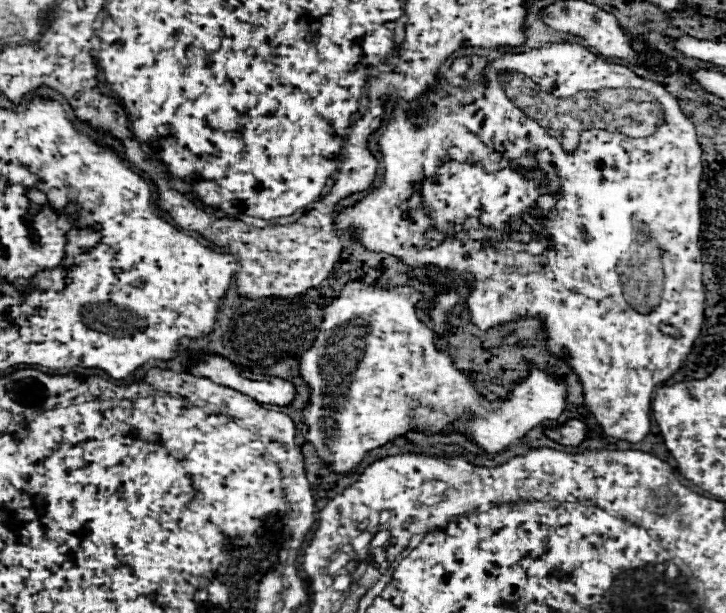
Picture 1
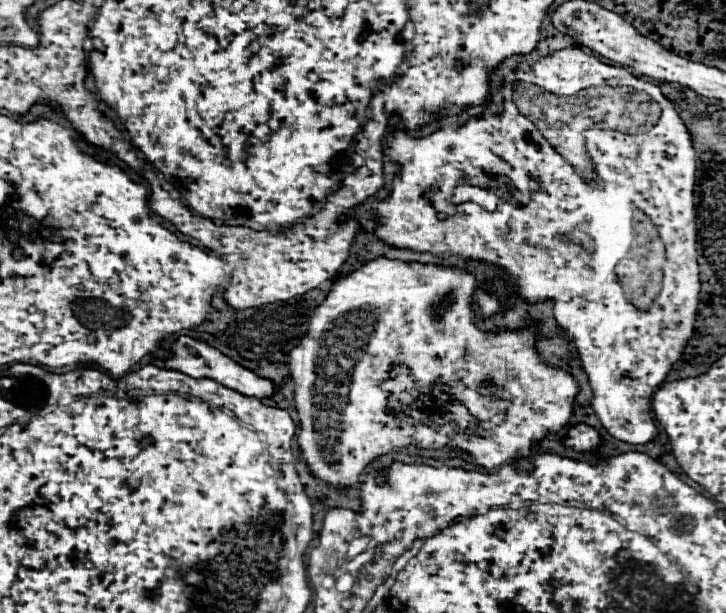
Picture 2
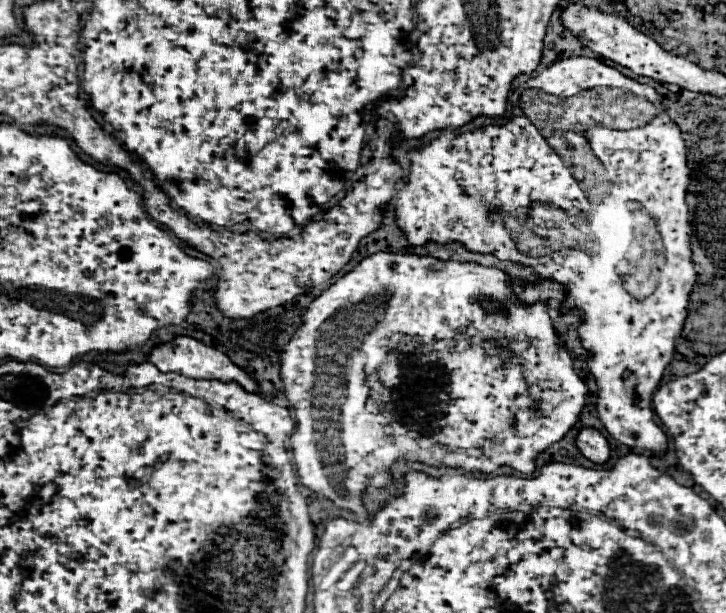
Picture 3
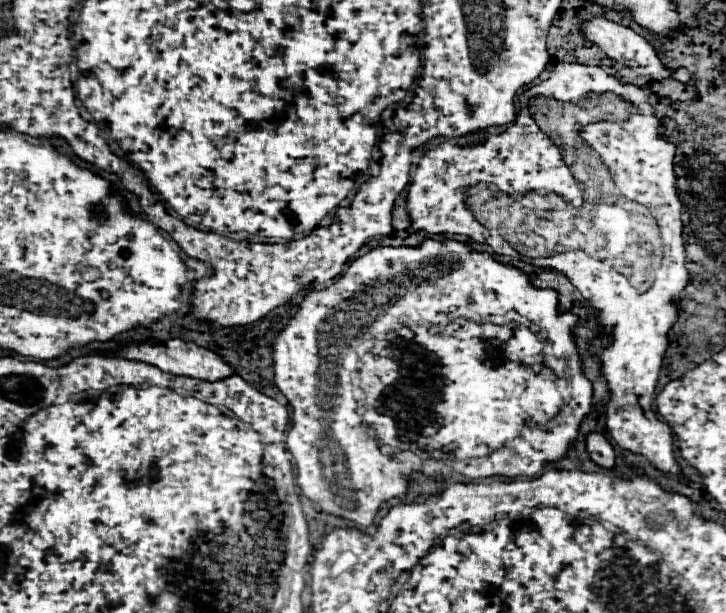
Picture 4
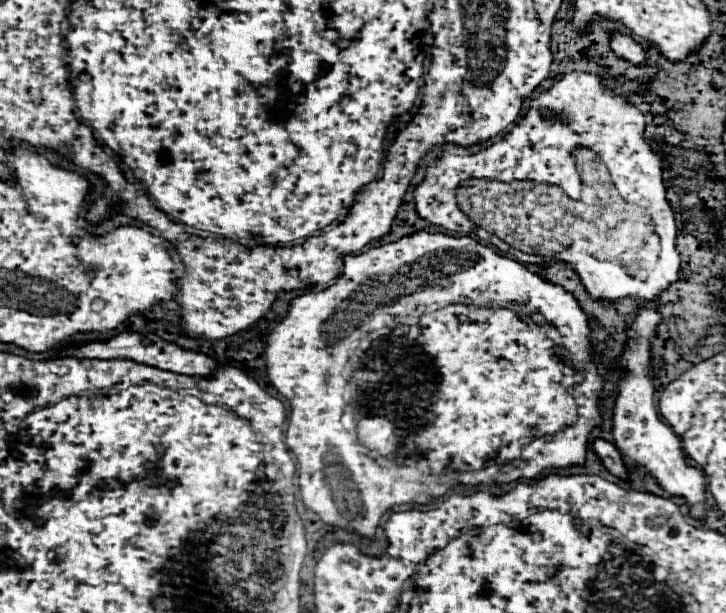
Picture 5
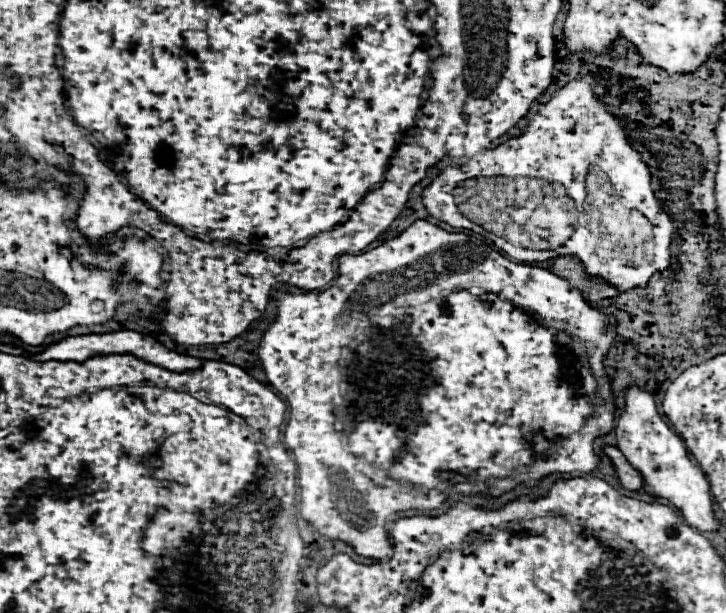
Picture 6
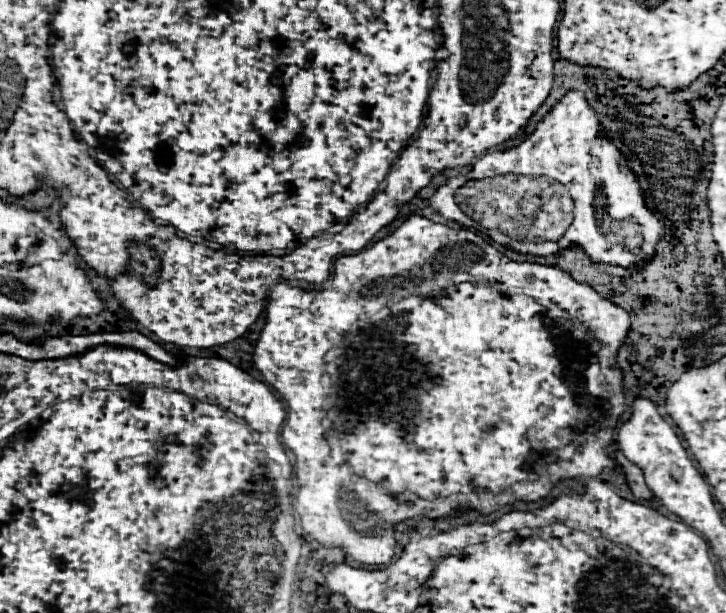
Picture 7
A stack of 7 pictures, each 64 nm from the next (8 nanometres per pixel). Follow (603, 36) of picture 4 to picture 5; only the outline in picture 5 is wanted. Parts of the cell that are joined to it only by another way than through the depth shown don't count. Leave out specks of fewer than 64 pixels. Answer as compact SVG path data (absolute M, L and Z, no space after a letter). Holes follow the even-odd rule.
M610 32L610 50L618 58L622 58L622 60L634 64L634 66L640 66L640 68L648 66L648 54L646 54L646 50L632 36L628 36L628 34Z

